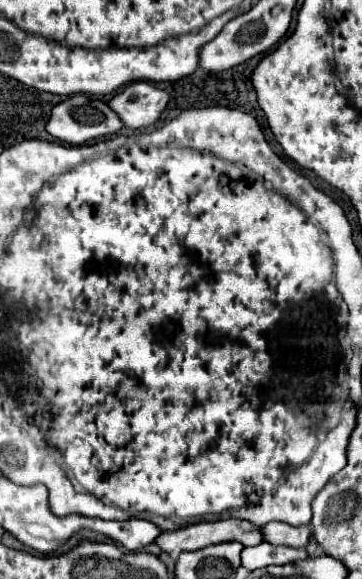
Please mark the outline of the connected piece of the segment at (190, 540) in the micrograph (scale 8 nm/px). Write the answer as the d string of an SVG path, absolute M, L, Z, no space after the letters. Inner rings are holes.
M220 519L220 521L202 521L196 525L180 527L174 531L164 531L156 543L176 555L178 551L196 551L208 545L224 543L224 541L240 541L242 545L260 545L262 533L258 525L242 519Z

